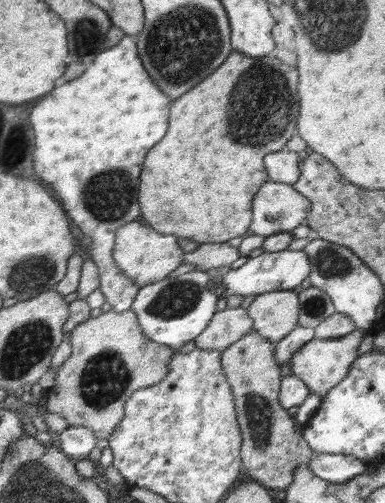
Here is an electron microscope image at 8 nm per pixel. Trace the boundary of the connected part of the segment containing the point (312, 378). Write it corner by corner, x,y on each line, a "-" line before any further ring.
357,327
352,333
344,337
330,339
314,337
294,353
288,363
287,372
301,379
311,393
322,398
328,391
338,386
349,373
358,357
358,347
367,333
368,331

